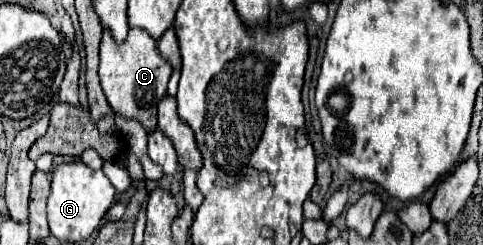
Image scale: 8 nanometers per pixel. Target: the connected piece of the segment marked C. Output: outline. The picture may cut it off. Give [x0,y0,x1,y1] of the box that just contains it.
[100,29,172,131]

